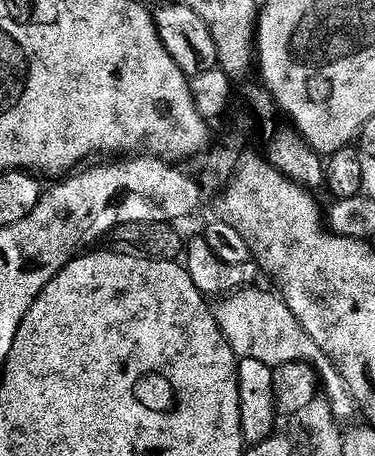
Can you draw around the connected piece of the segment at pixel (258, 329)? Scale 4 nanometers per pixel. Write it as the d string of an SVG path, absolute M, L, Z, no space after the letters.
M258 287L245 288L233 295L223 298L216 305L214 312L224 339L231 345L237 358L262 361L270 368L282 364L307 363L315 368L321 378L321 386L327 383L340 383L342 377L328 355L322 353L318 343L301 327L301 323L289 307L275 292L260 291Z

